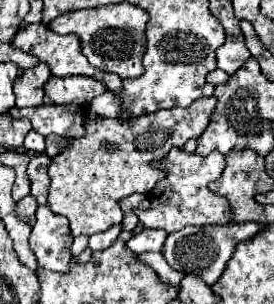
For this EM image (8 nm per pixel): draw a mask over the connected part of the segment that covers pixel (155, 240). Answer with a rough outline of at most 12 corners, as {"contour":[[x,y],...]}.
{"contour":[[143,229],[127,241],[133,253],[161,251],[167,233]]}

